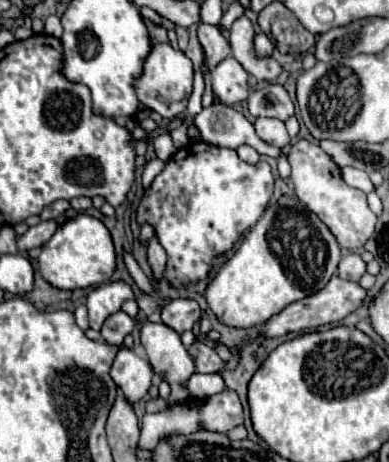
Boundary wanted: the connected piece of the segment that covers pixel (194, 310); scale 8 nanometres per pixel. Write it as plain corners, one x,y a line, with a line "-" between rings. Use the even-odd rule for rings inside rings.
177,298
177,300
169,302
167,306
163,306
163,310
161,310
161,320
169,328
173,328
177,334
191,330
195,326
195,322
199,320
199,316
201,316
199,304
195,300
187,300
187,298

